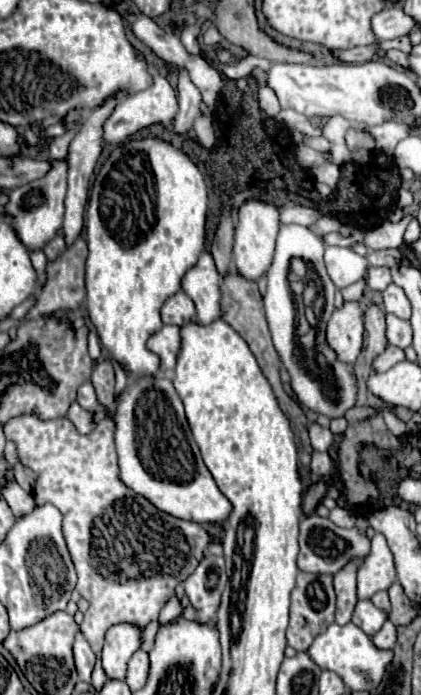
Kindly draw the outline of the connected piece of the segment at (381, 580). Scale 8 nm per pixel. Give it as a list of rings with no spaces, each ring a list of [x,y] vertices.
[[[382,534],[372,538],[372,550],[358,568],[358,598],[370,600],[378,590],[388,590],[396,582],[394,558]]]

